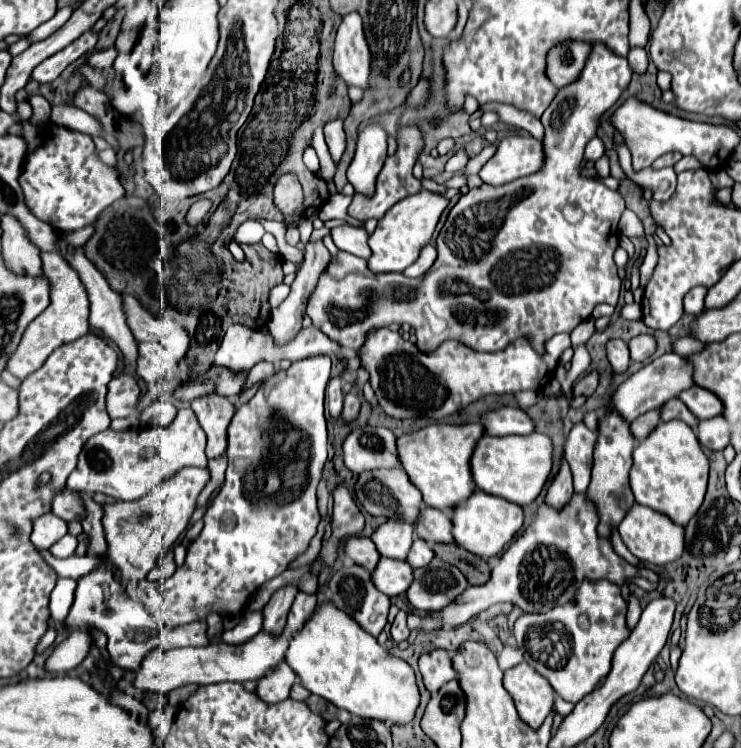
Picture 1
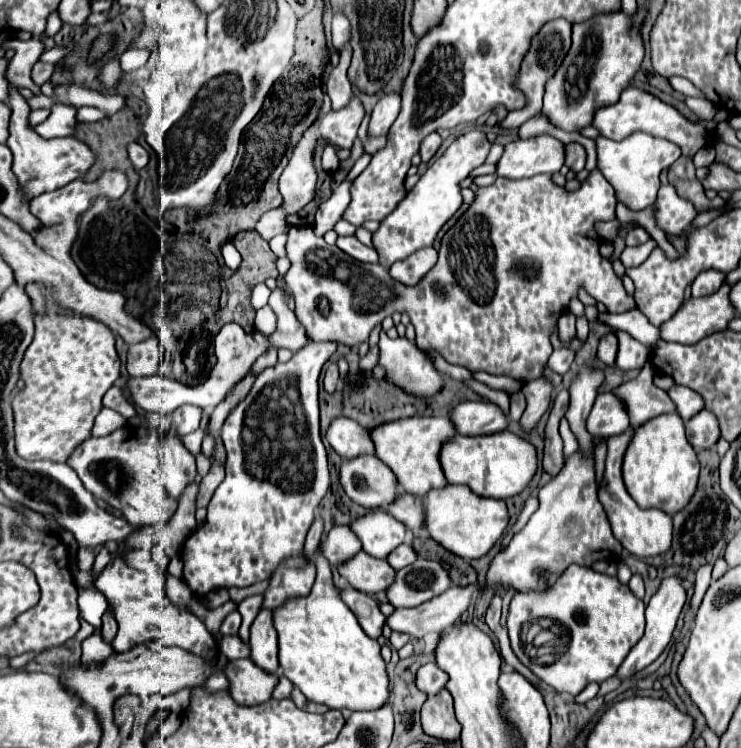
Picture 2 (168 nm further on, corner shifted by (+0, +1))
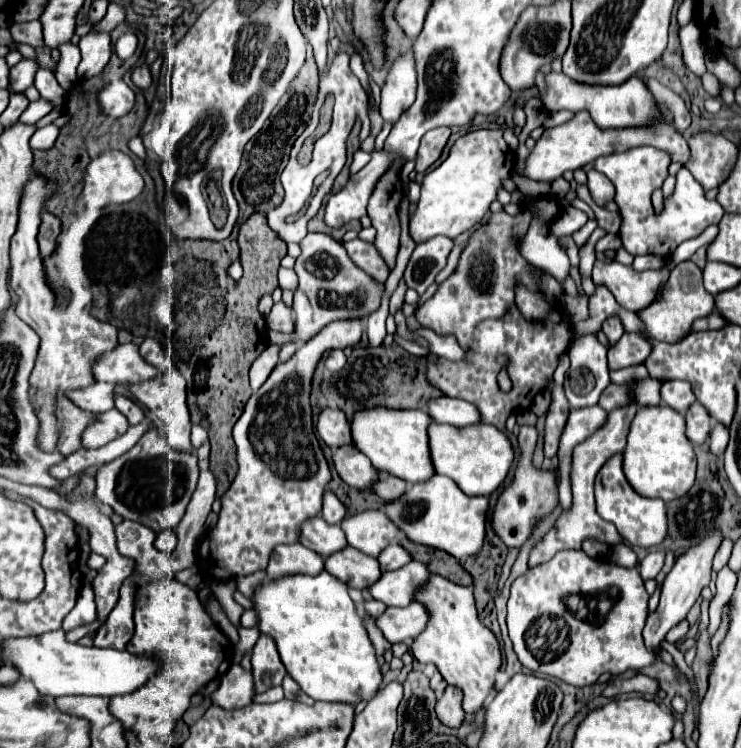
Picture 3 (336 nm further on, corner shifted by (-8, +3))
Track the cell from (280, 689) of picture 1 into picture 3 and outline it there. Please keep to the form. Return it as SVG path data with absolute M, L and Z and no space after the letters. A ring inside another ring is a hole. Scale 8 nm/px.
M231 664L229 672L225 672L225 676L221 678L219 688L211 694L213 704L225 710L243 708L253 702L253 696L255 696L253 672L245 670L241 664Z

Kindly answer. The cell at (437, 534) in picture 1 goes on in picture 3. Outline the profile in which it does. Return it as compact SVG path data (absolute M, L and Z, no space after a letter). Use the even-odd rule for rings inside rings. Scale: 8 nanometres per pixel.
M385 476L385 480L381 484L377 484L375 494L379 494L385 502L395 502L397 498L401 498L407 490L407 482L395 476Z

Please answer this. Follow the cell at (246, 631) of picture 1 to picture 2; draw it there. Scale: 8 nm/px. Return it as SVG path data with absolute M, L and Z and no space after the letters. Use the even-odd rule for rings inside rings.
M223 636L219 646L220 652L229 660L247 658L249 656L249 646L243 644L239 636Z

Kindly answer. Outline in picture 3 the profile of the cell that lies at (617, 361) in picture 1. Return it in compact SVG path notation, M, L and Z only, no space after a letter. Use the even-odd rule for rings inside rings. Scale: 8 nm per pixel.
M609 318L603 322L603 328L601 328L609 340L609 348L613 348L613 344L617 344L617 340L623 336L623 324L621 320L617 318Z

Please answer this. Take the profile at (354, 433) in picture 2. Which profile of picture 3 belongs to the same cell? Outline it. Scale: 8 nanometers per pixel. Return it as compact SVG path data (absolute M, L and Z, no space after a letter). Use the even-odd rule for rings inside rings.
M325 408L319 416L317 430L325 444L331 448L353 444L349 420L345 418L345 412L341 412L339 408Z

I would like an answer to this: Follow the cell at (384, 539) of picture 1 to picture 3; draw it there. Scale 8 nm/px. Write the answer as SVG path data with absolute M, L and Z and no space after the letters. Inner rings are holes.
M365 510L349 516L341 522L341 528L345 530L349 546L375 558L401 538L401 528L383 510Z

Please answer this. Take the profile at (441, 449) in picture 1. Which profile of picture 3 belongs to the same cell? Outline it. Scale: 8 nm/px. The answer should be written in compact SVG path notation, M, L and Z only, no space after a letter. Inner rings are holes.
M373 408L369 412L357 412L357 416L353 416L351 420L353 442L381 472L393 474L409 484L425 482L431 476L435 476L427 436L427 428L431 422L433 418L423 410L393 412L387 408Z

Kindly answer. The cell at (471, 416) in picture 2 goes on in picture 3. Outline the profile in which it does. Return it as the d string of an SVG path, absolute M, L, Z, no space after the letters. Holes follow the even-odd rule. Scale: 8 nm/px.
M441 396L437 400L431 400L427 412L435 422L451 424L457 428L481 424L481 412L477 410L477 406L459 398Z

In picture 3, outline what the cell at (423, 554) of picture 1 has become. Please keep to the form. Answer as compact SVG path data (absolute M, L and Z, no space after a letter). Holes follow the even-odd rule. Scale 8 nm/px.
M395 542L389 548L385 548L385 552L381 552L381 556L377 560L381 564L381 570L387 572L387 570L397 570L397 568L409 564L413 558L409 552L405 552L405 548L401 544Z

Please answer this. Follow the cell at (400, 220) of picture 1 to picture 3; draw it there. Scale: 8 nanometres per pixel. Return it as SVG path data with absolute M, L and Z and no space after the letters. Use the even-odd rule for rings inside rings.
M503 128L499 130L473 130L457 138L449 150L449 156L421 182L421 198L415 214L409 218L409 236L415 244L427 242L435 236L455 238L473 228L489 212L489 204L497 198L497 188L503 178L509 178L513 170L515 154L503 140Z

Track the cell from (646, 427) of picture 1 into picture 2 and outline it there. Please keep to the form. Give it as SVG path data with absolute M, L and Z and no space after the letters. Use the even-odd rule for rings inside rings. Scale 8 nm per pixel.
M631 430L619 434L619 436L611 436L607 440L607 460L605 460L605 472L599 484L599 502L603 504L603 510L607 514L609 526L613 536L623 544L625 550L629 550L631 554L639 556L639 558L649 558L649 556L657 556L669 550L671 546L671 516L665 514L663 510L657 508L649 508L643 510L637 506L637 502L629 496L623 478L621 478L621 464L623 464L623 456L627 450L631 438Z

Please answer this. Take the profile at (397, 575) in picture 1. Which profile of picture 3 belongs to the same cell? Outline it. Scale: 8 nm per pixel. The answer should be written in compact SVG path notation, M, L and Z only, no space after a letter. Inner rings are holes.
M351 546L329 556L325 560L325 568L347 586L357 590L365 590L381 578L381 566L377 558Z

